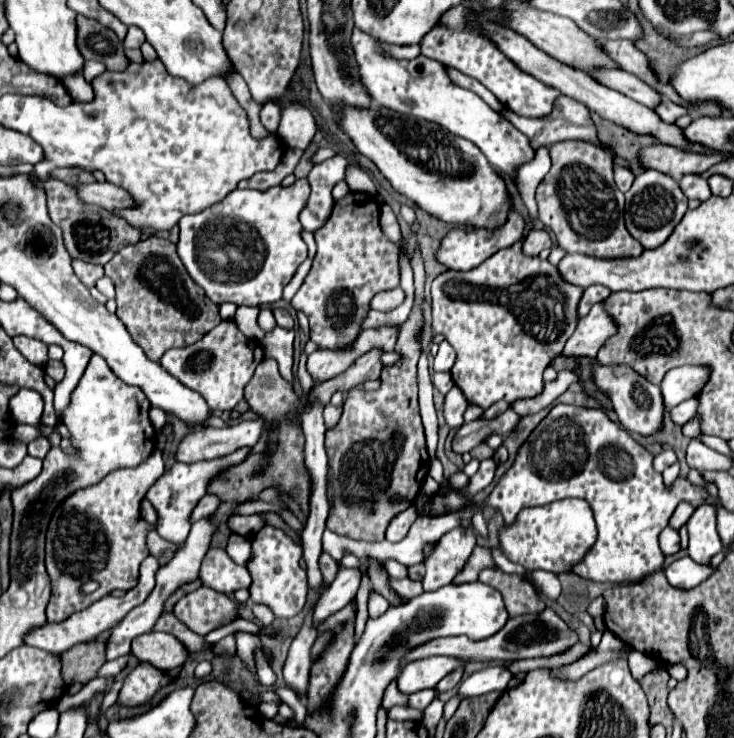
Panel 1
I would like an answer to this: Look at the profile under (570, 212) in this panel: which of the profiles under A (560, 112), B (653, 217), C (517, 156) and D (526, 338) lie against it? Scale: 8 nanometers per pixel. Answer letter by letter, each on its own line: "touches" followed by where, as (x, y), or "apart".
A: touches (577, 139)
B: touches (626, 227)
C: apart
D: touches (540, 181)

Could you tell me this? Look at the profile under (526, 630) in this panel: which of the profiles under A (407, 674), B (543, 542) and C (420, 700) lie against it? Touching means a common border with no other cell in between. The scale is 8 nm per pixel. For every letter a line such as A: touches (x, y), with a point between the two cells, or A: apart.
A: touches (438, 655)
B: apart
C: apart

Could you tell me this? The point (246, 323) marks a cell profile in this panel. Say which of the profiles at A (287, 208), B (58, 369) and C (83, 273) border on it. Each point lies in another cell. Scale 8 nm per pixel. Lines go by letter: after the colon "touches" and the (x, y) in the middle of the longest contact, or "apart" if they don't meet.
A: touches (248, 306)
B: apart
C: apart

